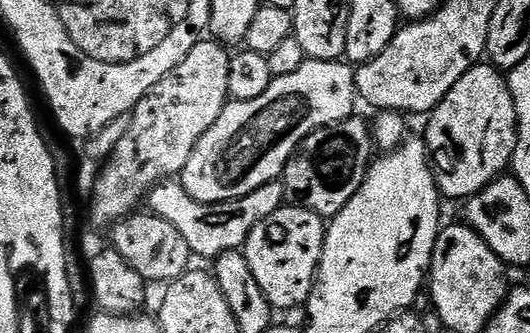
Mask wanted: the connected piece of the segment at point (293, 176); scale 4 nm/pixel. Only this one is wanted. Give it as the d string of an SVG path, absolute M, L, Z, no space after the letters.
M350 116L335 124L327 124L308 134L297 145L297 153L289 157L283 175L285 197L292 205L302 206L323 219L332 220L349 203L351 196L355 196L355 192L359 192L375 158L375 143L370 123L368 121L365 123L363 119L357 117Z

